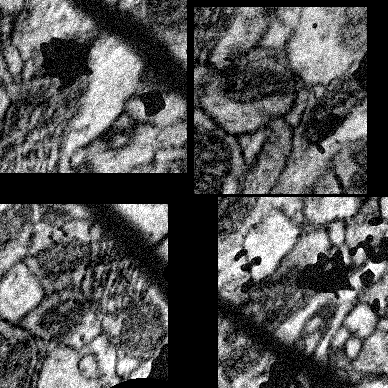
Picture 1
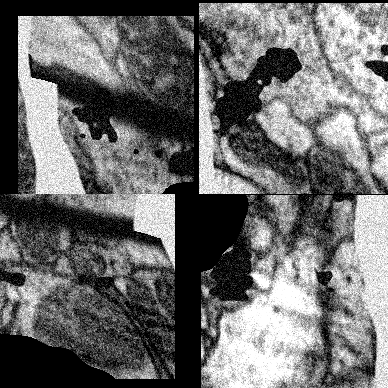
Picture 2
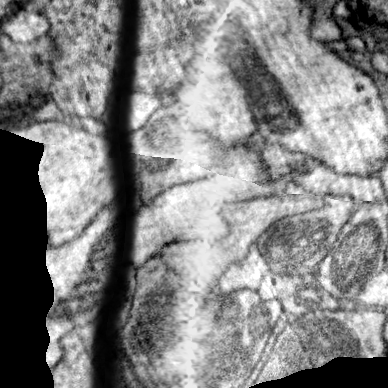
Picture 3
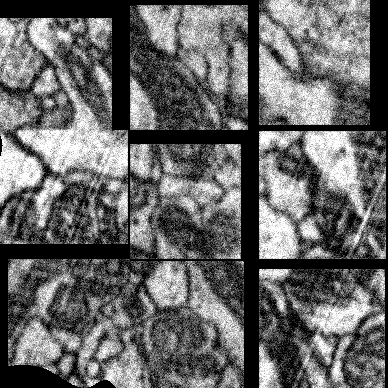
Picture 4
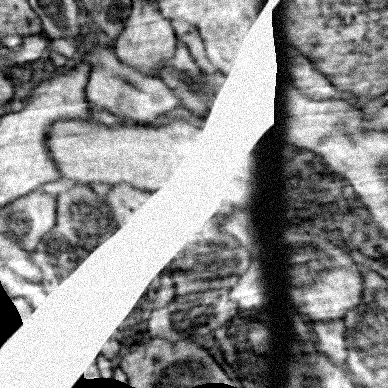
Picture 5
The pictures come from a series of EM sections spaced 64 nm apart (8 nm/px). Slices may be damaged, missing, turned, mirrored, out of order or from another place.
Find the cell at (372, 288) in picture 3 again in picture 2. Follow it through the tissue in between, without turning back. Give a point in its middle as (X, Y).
(0, 243)

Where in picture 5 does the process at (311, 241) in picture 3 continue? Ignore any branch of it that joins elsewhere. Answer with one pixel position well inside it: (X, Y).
(210, 264)

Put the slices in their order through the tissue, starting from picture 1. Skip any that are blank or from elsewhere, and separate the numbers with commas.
1, 4, 5, 2, 3

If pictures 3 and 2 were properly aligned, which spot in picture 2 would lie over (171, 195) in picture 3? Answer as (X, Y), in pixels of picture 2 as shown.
(89, 37)

